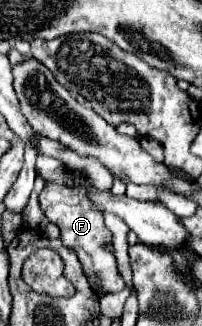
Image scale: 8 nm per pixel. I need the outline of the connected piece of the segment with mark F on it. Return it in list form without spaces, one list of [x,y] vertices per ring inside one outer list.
[[[45,185],[39,195],[39,205],[45,217],[55,223],[61,229],[61,239],[67,247],[77,251],[77,257],[83,265],[83,271],[87,277],[99,275],[99,291],[101,293],[117,293],[117,289],[125,289],[125,281],[115,269],[115,257],[107,251],[103,251],[103,243],[111,241],[111,233],[103,223],[103,213],[99,213],[93,203],[89,203],[85,191],[71,191],[59,185]]]

